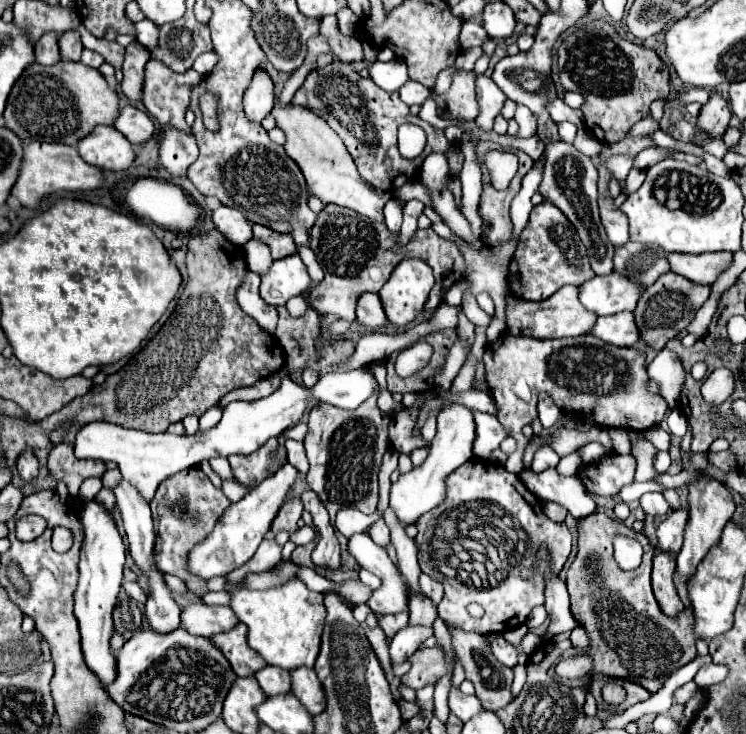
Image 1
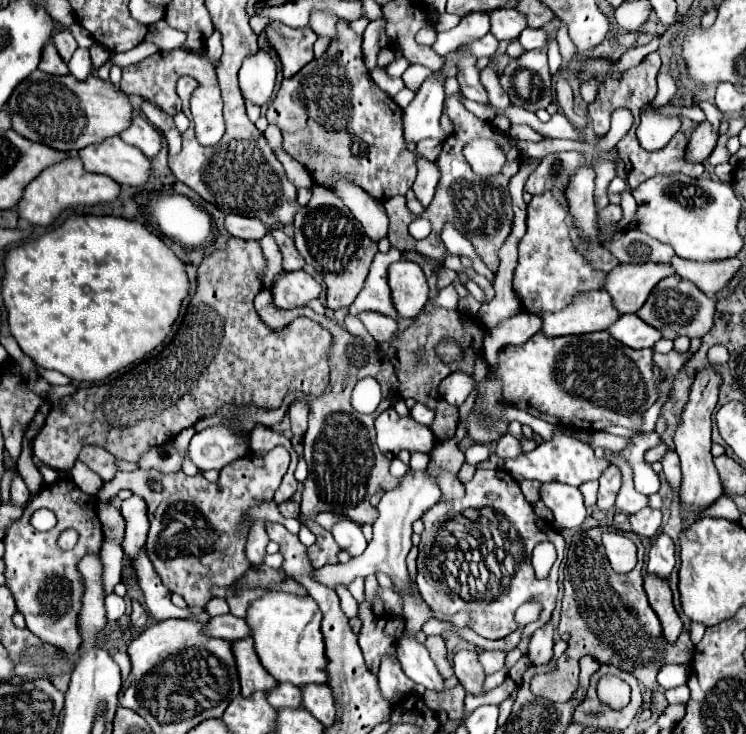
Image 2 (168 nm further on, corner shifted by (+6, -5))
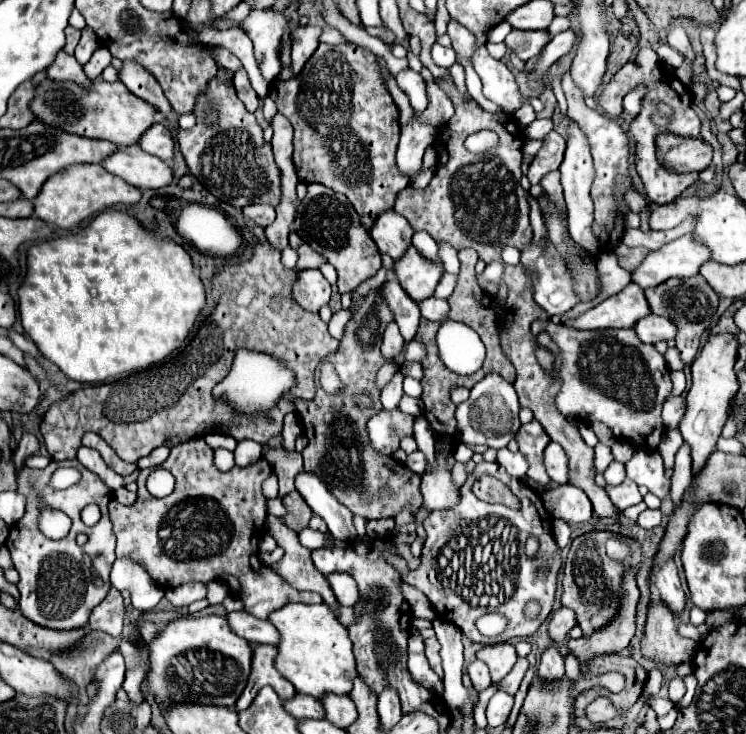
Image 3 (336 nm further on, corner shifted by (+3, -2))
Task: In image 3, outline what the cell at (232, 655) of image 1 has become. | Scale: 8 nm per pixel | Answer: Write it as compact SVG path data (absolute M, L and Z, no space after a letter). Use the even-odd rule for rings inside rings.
M251 644L251 648L253 648L253 658L251 658L249 682L247 682L241 698L237 700L235 708L237 710L245 710L253 702L253 698L257 696L257 692L263 686L271 686L281 696L281 700L293 698L295 696L295 688L273 666L275 646L269 646L269 644Z

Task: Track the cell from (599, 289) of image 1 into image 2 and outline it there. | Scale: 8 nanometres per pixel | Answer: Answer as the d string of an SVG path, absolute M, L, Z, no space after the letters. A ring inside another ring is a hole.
M624 263L608 273L608 279L602 289L612 295L614 305L622 313L636 313L646 303L656 283L670 275L674 275L672 263Z

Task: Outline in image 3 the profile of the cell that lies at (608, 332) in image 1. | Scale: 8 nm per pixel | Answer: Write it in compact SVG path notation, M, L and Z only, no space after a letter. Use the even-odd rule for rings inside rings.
M655 314L641 318L633 326L633 330L639 336L639 340L645 342L645 344L655 344L659 340L667 342L667 340L675 338L675 326L671 324L671 320L667 320L663 316L655 316Z

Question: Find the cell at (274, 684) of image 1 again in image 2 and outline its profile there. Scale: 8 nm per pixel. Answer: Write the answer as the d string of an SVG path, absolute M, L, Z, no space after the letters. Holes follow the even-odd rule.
M280 683L276 689L268 691L268 703L276 711L282 707L298 709L298 707L302 707L302 691L292 683Z

